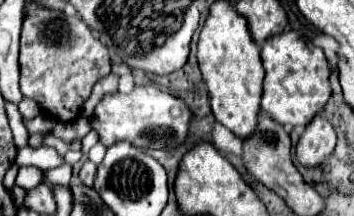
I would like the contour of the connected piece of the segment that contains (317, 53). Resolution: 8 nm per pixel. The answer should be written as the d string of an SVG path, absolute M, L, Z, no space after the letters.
M286 30L262 44L262 62L266 76L260 106L264 112L284 126L306 126L330 98L330 66L322 48L308 44L300 30Z

